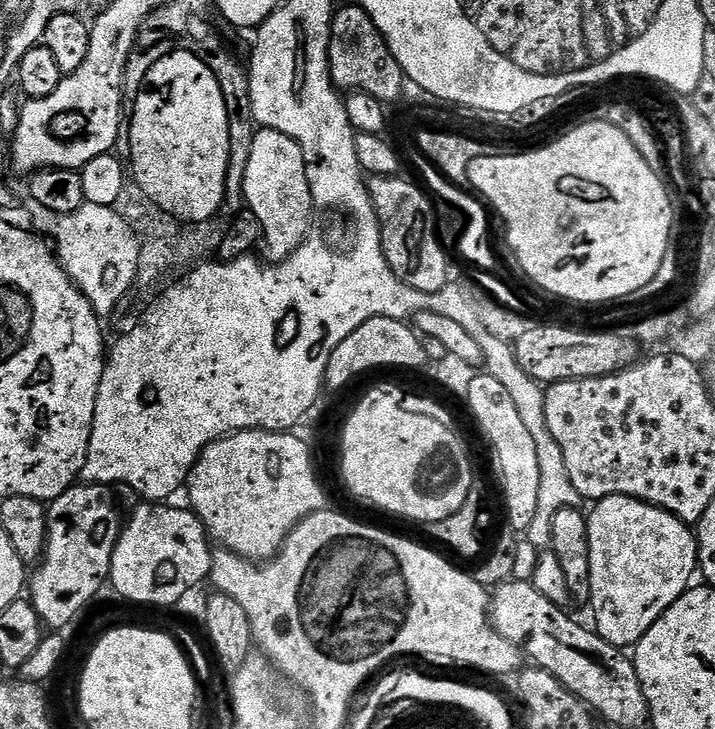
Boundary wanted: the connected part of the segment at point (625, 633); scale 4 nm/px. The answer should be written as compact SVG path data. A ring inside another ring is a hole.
M607 496L595 501L591 508L592 512L587 513L587 518L588 533L590 534L590 590L592 591L590 607L592 607L592 616L596 619L594 630L602 639L610 642L615 648L628 650L642 639L646 634L646 630L650 630L650 626L654 626L654 622L658 622L658 618L662 618L662 614L666 614L666 610L670 610L670 606L674 606L674 602L678 602L678 598L682 598L682 594L687 592L693 583L692 575L695 577L698 572L696 534L689 525L684 524L674 514L670 514L653 504L648 504L644 500L635 500L632 496Z

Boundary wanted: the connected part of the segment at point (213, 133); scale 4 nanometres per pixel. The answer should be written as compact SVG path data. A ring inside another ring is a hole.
M187 50L169 51L158 63L146 74L144 83L140 85L140 92L134 98L136 104L132 108L132 121L127 121L126 135L132 139L132 152L136 152L136 176L140 176L140 184L148 188L148 194L156 194L159 201L166 202L166 207L176 212L176 216L188 216L199 218L203 224L212 222L216 215L221 215L224 206L224 191L226 190L226 170L230 162L230 120L228 118L228 107L226 98L222 94L220 80L214 78L210 66L202 62L193 52Z

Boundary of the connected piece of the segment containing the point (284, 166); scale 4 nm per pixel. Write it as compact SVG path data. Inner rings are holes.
M269 128L257 131L254 147L250 149L250 163L246 166L244 202L246 208L254 212L261 226L265 261L284 260L309 239L308 227L312 224L314 205L310 182L306 178L302 146L298 146L294 138L286 138L286 134Z

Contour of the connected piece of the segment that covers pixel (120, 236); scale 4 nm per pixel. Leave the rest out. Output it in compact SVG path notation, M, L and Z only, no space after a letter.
M85 203L81 211L59 217L60 230L56 230L52 234L53 238L56 239L56 244L54 243L56 258L64 267L64 273L75 282L76 287L90 301L92 309L101 318L110 316L119 299L130 290L130 286L134 282L135 272L138 270L140 242L137 233L133 226L131 228L116 212L118 211L115 207L108 208Z

